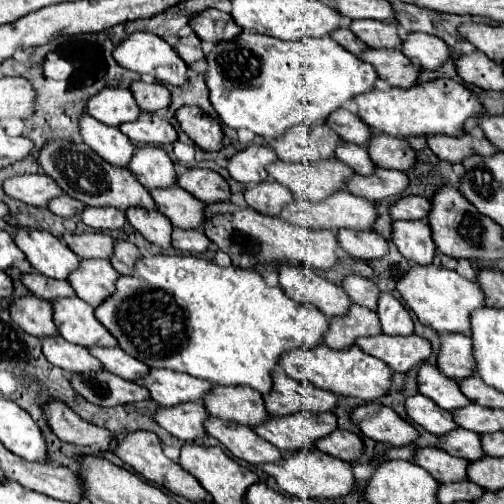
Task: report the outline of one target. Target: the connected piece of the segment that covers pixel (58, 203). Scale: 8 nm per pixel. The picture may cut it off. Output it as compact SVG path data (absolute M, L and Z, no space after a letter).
M60 196L56 200L52 200L50 210L62 218L70 218L70 216L78 216L84 210L84 204L80 200L74 200L70 196Z

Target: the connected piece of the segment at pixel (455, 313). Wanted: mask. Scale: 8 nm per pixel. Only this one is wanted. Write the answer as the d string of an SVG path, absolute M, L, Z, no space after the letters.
M414 264L412 272L406 272L400 280L398 280L398 290L402 294L402 298L406 300L406 304L414 310L414 314L418 316L418 320L436 330L438 334L466 334L470 336L470 316L474 310L486 306L484 302L484 292L482 288L472 282L462 278L458 272L454 270L446 270L446 268L436 268L436 266L420 266Z

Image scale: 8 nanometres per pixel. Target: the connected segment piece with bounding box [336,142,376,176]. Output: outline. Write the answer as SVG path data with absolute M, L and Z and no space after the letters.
M344 142L344 144L340 144L340 146L342 146L342 148L336 150L336 158L338 158L338 160L342 160L342 162L346 162L350 168L354 168L356 174L362 174L362 176L372 176L372 174L374 174L376 166L374 166L374 162L370 160L366 148L360 148L360 146L350 144L350 142Z

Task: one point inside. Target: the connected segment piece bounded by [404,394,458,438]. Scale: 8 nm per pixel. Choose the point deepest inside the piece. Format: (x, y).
(423, 411)

